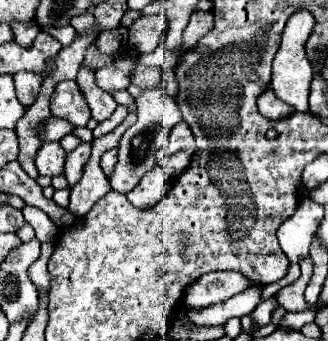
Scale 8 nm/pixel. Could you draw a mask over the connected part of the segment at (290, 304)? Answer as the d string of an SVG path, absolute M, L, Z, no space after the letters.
M308 258L308 260L302 260L300 266L302 266L302 276L300 276L296 282L292 282L290 286L284 286L284 288L280 288L280 290L274 294L276 302L278 302L282 308L286 308L288 312L298 312L298 310L310 308L310 304L304 302L304 288L306 288L306 284L308 284L310 276L312 276L312 260L310 260L310 258Z

